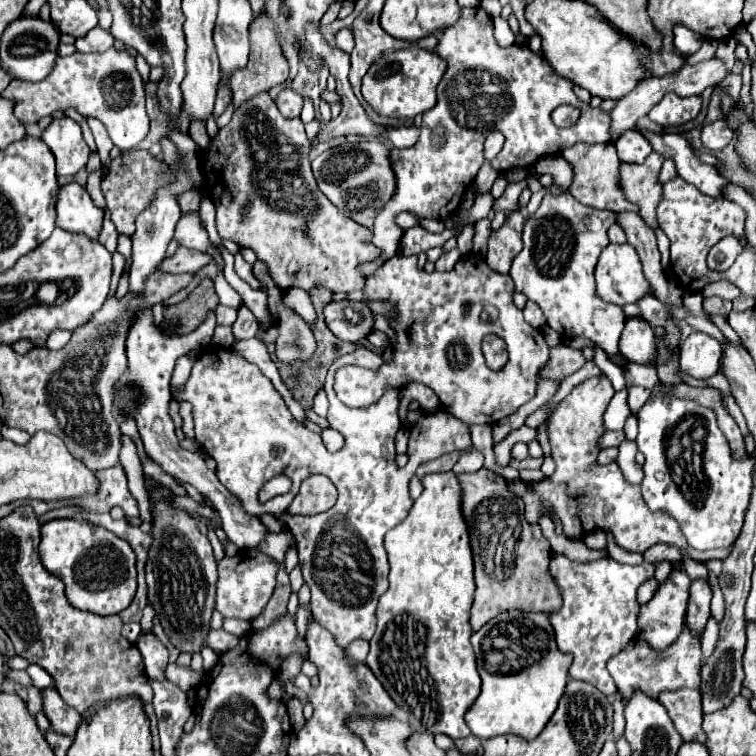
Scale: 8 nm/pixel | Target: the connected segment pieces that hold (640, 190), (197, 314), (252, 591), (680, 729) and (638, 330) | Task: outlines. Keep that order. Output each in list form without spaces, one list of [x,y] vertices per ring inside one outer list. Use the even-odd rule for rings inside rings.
[[[651,153],[645,163],[621,163],[619,165],[619,177],[621,177],[621,189],[627,197],[627,201],[639,205],[641,219],[653,229],[659,229],[659,223],[655,219],[655,209],[659,205],[663,183],[659,181],[659,171],[665,157],[661,153]]]
[[[203,279],[199,283],[199,287],[189,295],[189,299],[167,307],[165,311],[165,321],[167,319],[179,319],[179,327],[177,327],[177,335],[189,333],[193,331],[197,325],[201,325],[207,319],[207,313],[211,309],[215,309],[219,305],[219,297],[215,293],[213,281],[211,279]]]
[[[251,551],[249,557],[242,553],[234,557],[223,557],[217,565],[219,571],[219,581],[217,581],[217,597],[215,597],[215,609],[223,617],[237,617],[237,619],[251,619],[257,617],[264,609],[273,593],[275,587],[275,573],[277,565],[265,557],[263,553]]]
[[[679,689],[659,693],[659,703],[667,709],[677,733],[683,741],[705,743],[705,733],[701,729],[701,695],[697,689]]]
[[[641,315],[627,317],[625,329],[623,329],[621,341],[619,341],[619,351],[629,361],[649,365],[655,355],[653,337],[655,337],[653,327],[647,325],[647,321]]]

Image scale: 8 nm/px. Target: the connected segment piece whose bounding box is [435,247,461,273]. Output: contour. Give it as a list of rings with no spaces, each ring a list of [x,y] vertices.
[[[457,247],[451,249],[449,253],[443,253],[443,255],[439,257],[439,261],[435,263],[435,271],[441,271],[441,273],[451,271],[451,269],[455,267],[455,263],[459,261],[459,257],[461,257],[461,253],[457,251]]]

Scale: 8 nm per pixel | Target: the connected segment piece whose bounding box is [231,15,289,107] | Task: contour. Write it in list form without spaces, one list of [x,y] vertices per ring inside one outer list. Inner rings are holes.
[[[261,15],[257,19],[253,19],[251,23],[251,53],[249,53],[249,63],[245,69],[239,69],[233,73],[231,77],[231,87],[233,87],[233,107],[239,107],[243,101],[249,101],[251,97],[265,93],[269,89],[273,89],[275,85],[285,83],[287,73],[289,73],[289,65],[281,55],[281,45],[277,39],[277,33],[273,29],[273,23],[267,15]]]

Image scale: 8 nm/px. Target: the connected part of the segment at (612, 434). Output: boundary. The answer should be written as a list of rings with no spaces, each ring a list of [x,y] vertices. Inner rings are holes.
[[[607,431],[607,433],[603,433],[603,437],[599,439],[599,447],[601,447],[601,449],[615,447],[615,445],[619,445],[623,439],[625,439],[625,433],[623,433],[623,431]]]

